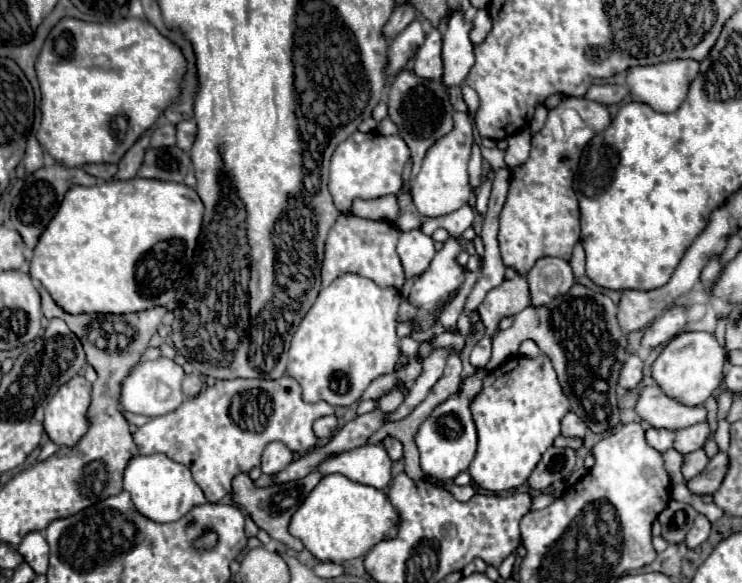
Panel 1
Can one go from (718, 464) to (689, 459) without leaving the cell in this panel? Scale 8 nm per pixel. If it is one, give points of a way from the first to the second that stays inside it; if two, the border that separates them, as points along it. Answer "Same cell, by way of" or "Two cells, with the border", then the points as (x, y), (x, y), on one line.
Two cells, with the border (686, 481), (698, 476), (698, 473), (705, 469), (710, 459)

